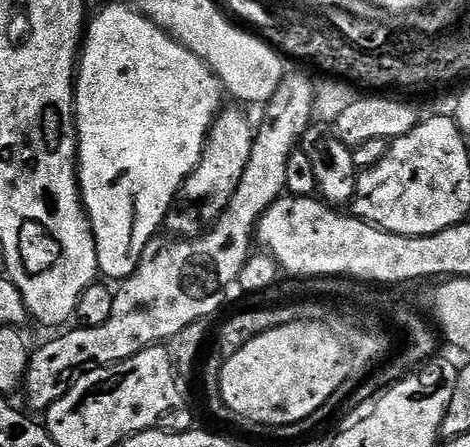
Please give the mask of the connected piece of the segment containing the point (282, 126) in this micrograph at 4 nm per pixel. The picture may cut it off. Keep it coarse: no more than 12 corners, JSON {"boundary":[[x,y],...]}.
{"boundary":[[285,73],[213,228],[117,285],[108,318],[34,348],[42,414],[97,368],[165,345],[222,304],[314,120]]}

